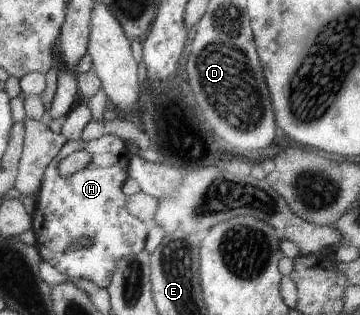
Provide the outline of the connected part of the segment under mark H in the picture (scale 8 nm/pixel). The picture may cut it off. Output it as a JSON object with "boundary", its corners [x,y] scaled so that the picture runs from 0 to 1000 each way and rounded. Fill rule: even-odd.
{"boundary":[[[281,429],[264,444],[236,451],[222,438],[214,444],[186,444],[164,473],[150,505],[131,517],[111,587],[100,613],[100,644],[86,689],[86,730],[97,743],[97,784],[119,832],[142,841],[164,870],[181,873],[192,889],[236,886],[258,908],[294,917],[303,908],[303,886],[317,854],[325,819],[342,816],[353,803],[381,803],[397,794],[411,711],[383,702],[375,689],[353,679],[344,657],[350,622],[336,610],[336,597],[356,562],[356,514],[364,486],[353,479],[347,454],[319,429]],[[233,473],[253,495],[253,511],[233,537],[178,562],[158,546],[158,517],[208,476]],[[225,749],[253,759],[253,778],[217,787],[203,797],[178,790],[192,771]]]}

